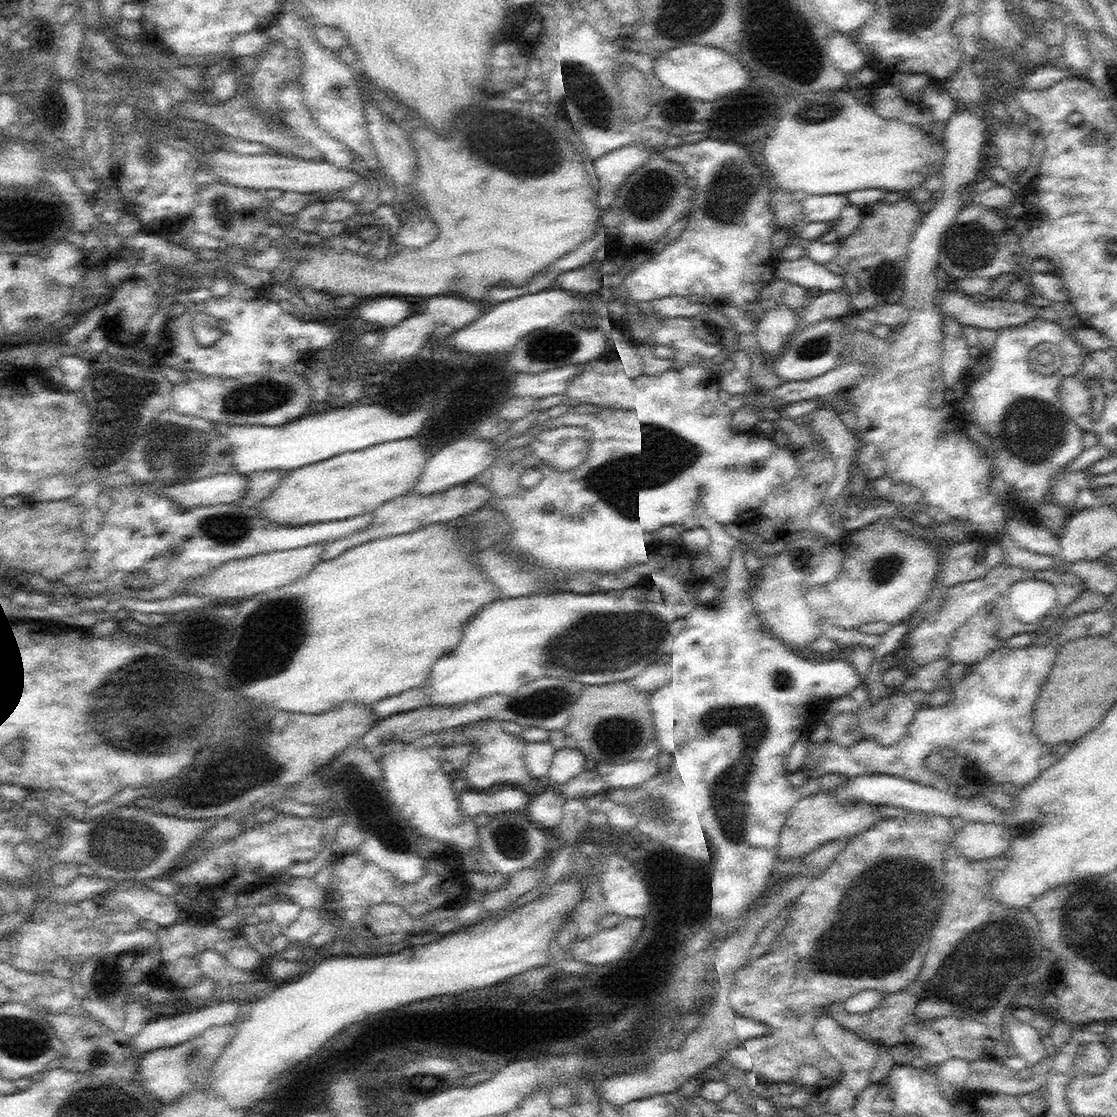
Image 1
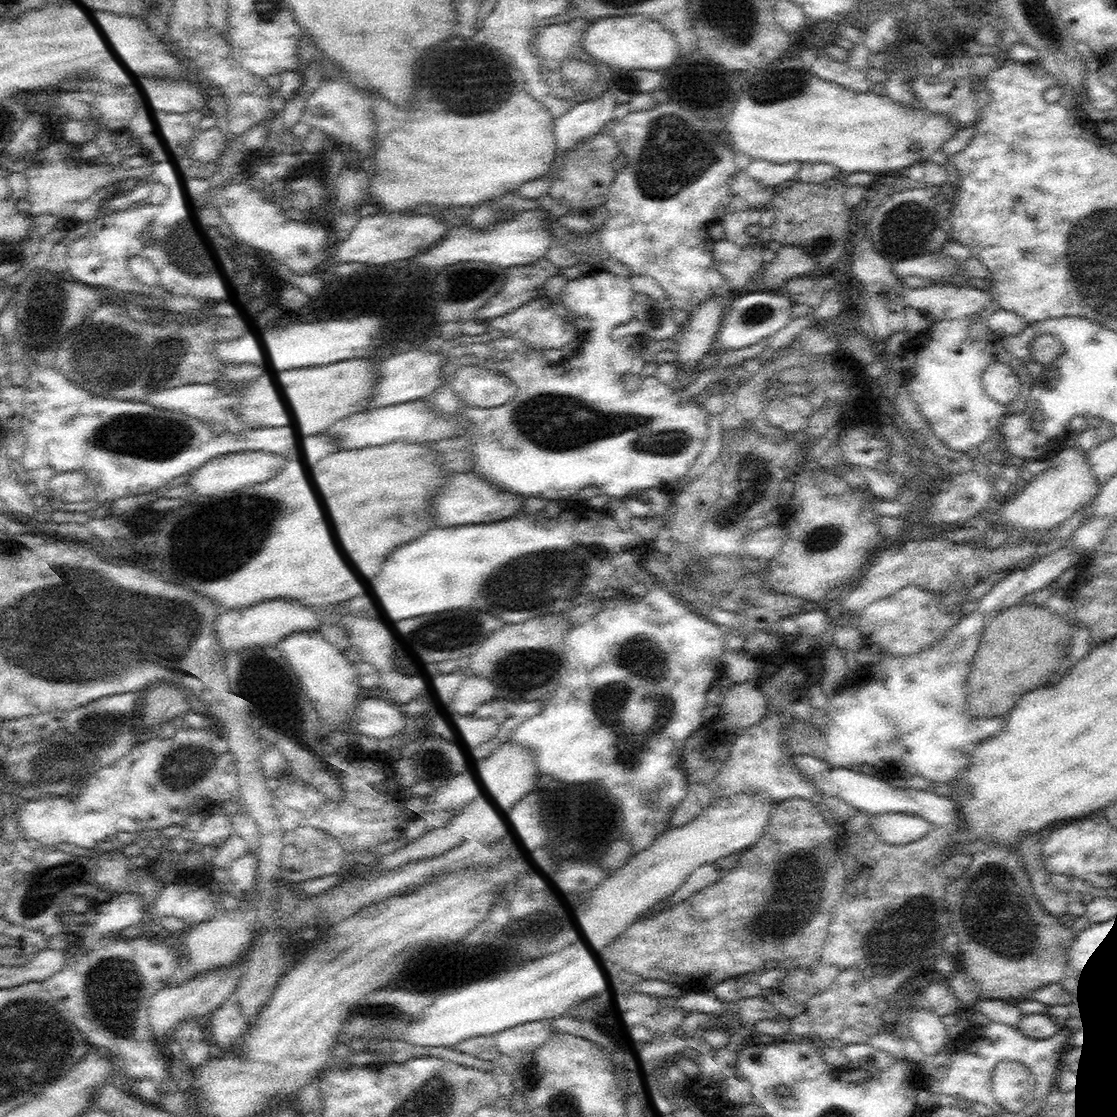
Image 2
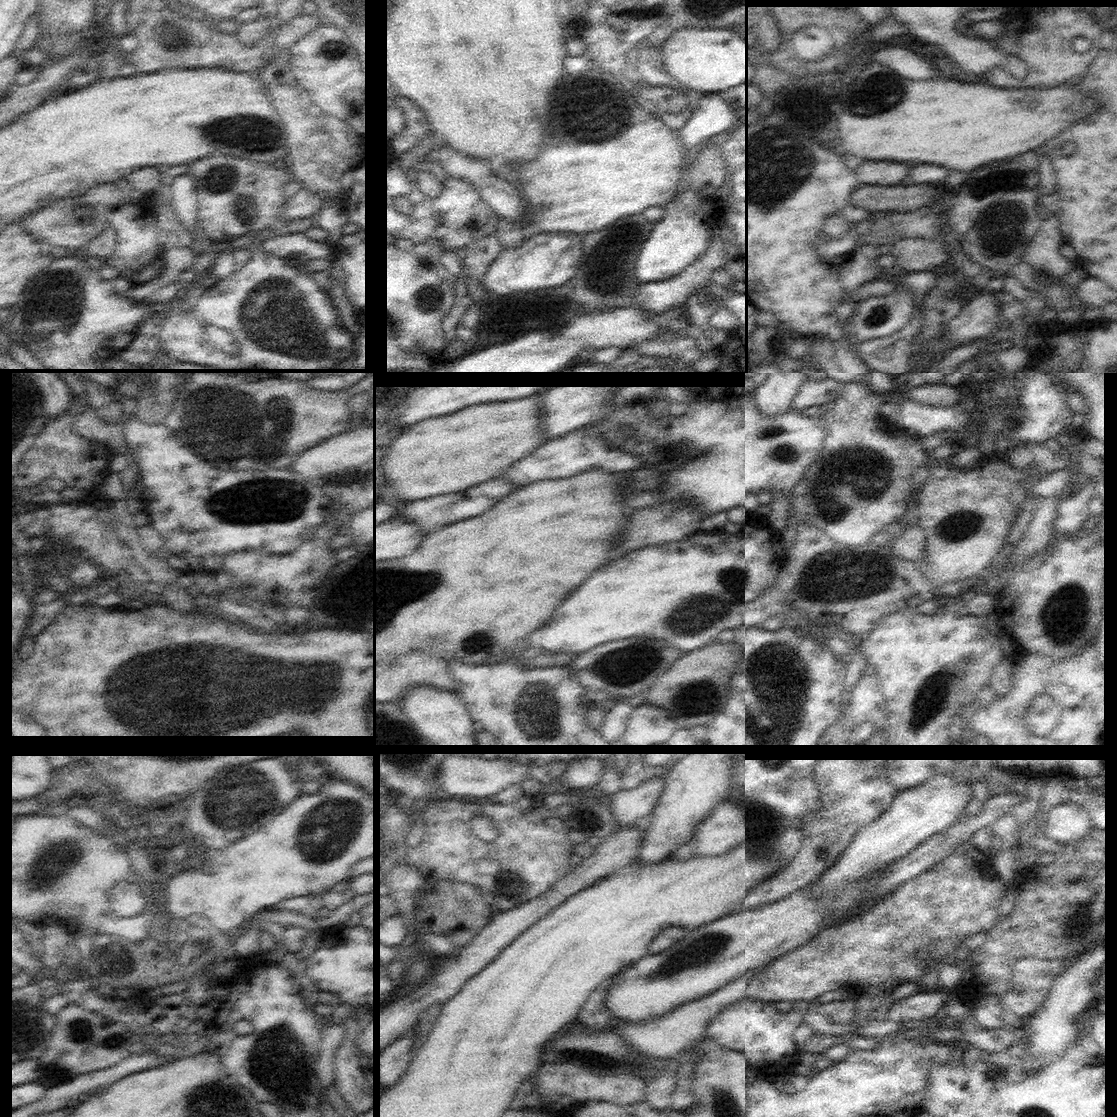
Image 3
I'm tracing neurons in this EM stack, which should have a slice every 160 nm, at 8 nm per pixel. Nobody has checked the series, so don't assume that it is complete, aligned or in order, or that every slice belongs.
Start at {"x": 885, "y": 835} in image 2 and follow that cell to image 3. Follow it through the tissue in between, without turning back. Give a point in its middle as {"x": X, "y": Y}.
{"x": 1067, "y": 823}

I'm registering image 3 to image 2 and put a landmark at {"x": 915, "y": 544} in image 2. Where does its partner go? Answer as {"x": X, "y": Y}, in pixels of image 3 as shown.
{"x": 1033, "y": 530}

